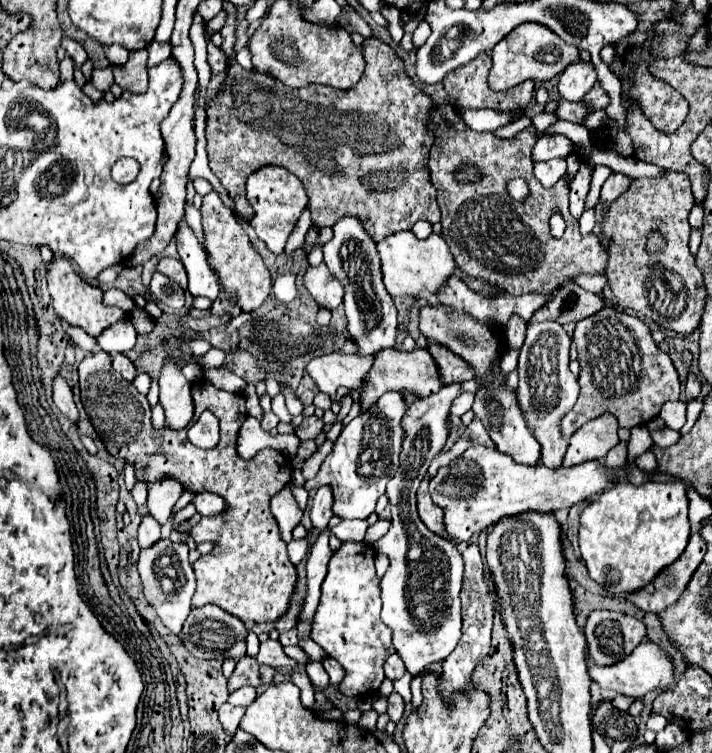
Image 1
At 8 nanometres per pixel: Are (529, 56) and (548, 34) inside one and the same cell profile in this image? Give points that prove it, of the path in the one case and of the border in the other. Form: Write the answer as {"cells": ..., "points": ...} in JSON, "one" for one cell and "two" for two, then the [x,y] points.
{"cells":"one","points":[[535,43]]}

